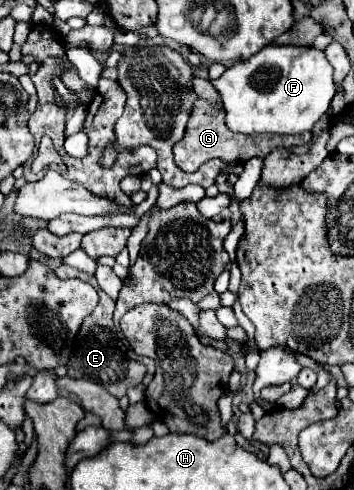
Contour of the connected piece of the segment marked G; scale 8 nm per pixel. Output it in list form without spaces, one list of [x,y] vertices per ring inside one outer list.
[[[195,99],[193,111],[185,129],[185,137],[173,147],[175,153],[175,163],[187,171],[193,173],[197,171],[205,161],[209,159],[221,159],[229,165],[241,165],[249,161],[251,157],[265,157],[269,151],[275,147],[293,147],[293,145],[303,145],[311,139],[311,133],[305,135],[241,135],[241,133],[229,133],[229,127],[223,121],[225,111],[221,111],[219,105],[213,105],[211,101],[205,99]]]

